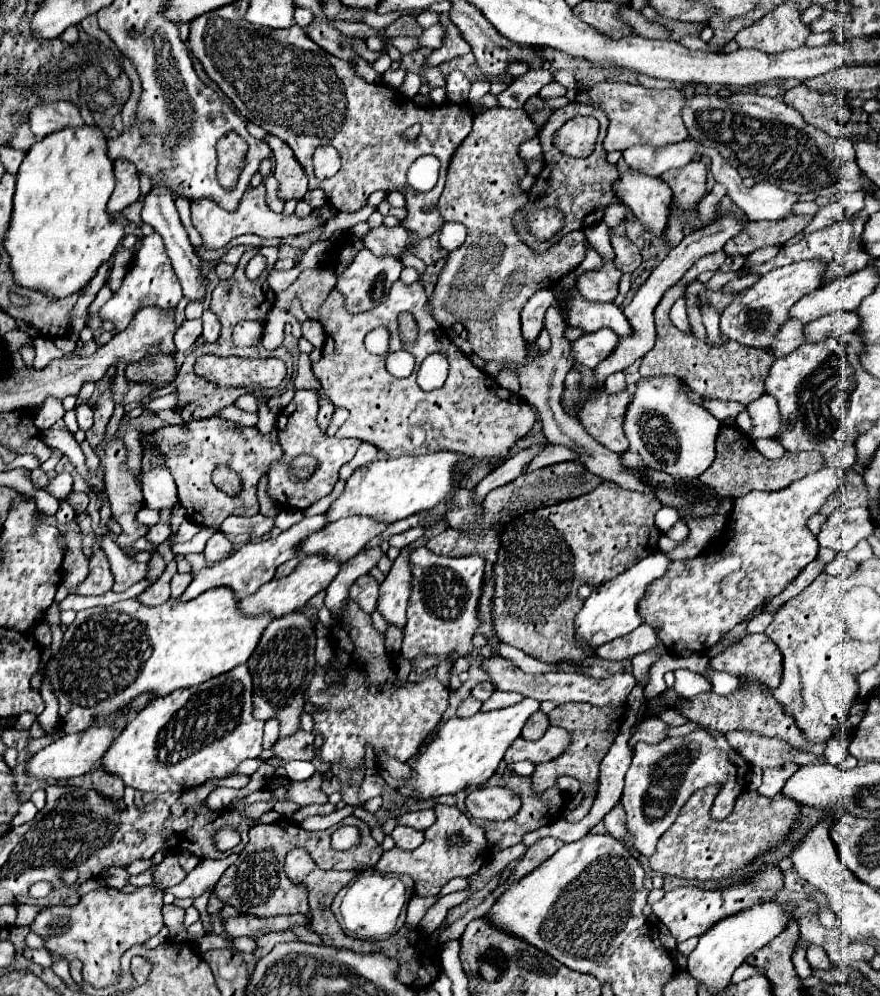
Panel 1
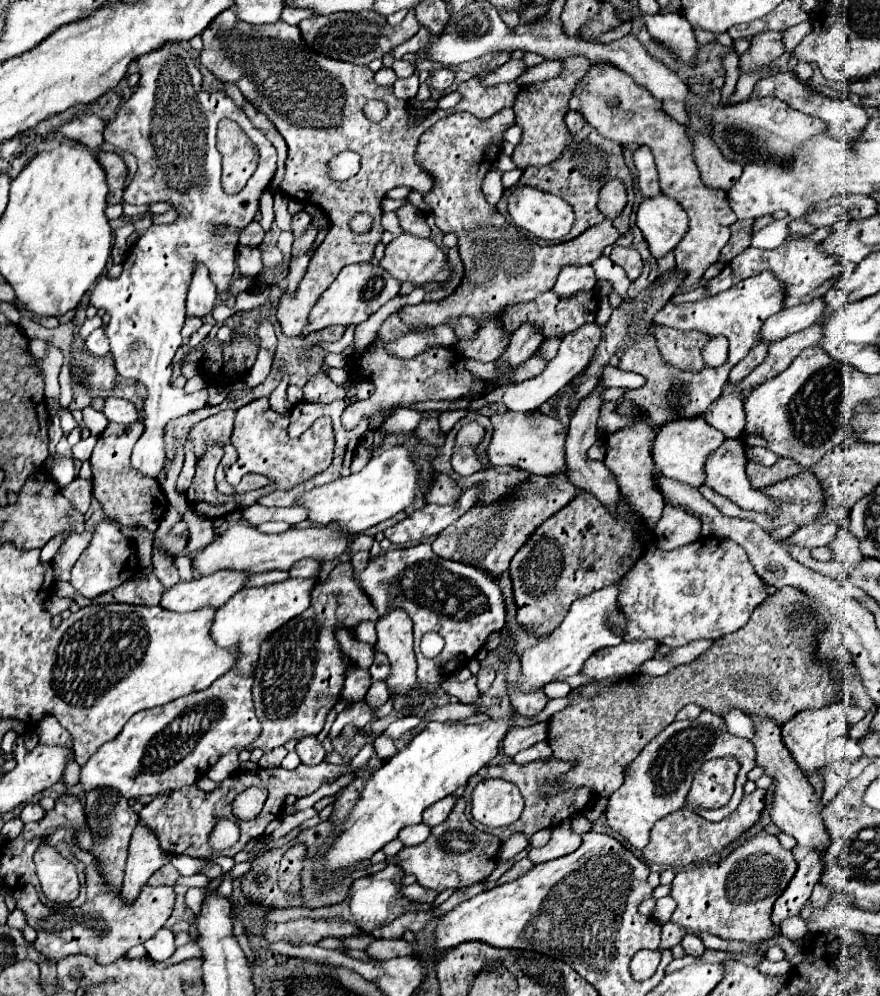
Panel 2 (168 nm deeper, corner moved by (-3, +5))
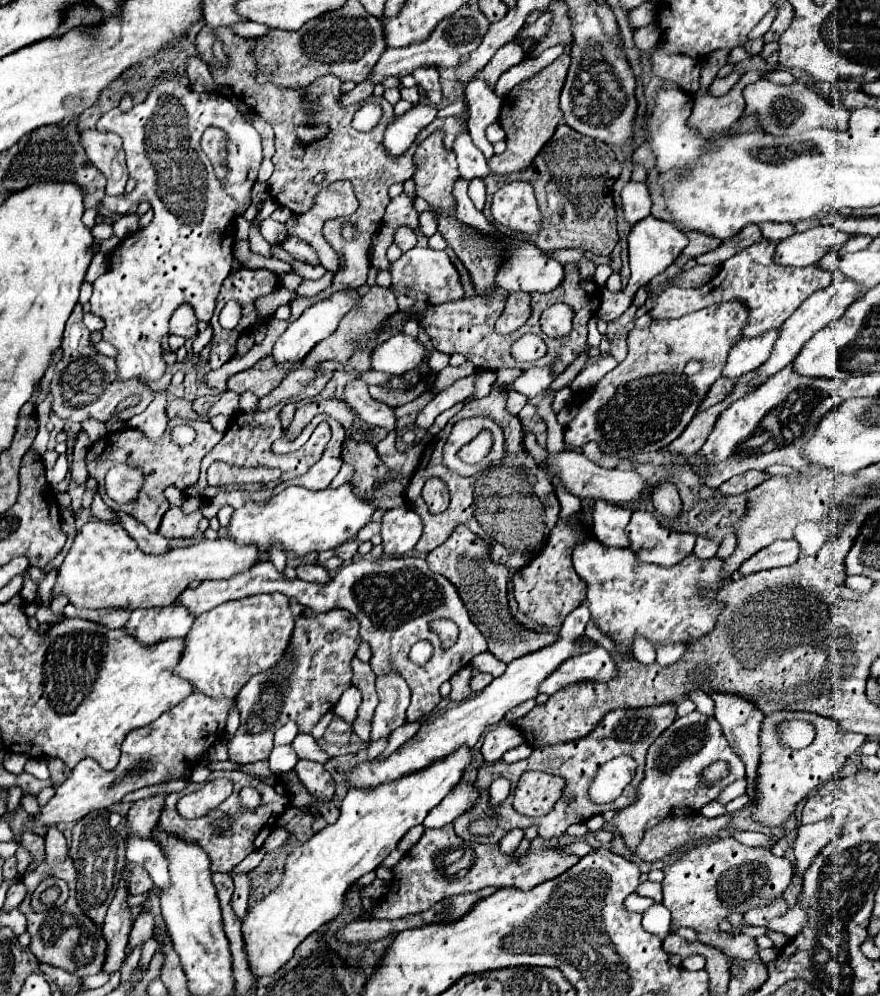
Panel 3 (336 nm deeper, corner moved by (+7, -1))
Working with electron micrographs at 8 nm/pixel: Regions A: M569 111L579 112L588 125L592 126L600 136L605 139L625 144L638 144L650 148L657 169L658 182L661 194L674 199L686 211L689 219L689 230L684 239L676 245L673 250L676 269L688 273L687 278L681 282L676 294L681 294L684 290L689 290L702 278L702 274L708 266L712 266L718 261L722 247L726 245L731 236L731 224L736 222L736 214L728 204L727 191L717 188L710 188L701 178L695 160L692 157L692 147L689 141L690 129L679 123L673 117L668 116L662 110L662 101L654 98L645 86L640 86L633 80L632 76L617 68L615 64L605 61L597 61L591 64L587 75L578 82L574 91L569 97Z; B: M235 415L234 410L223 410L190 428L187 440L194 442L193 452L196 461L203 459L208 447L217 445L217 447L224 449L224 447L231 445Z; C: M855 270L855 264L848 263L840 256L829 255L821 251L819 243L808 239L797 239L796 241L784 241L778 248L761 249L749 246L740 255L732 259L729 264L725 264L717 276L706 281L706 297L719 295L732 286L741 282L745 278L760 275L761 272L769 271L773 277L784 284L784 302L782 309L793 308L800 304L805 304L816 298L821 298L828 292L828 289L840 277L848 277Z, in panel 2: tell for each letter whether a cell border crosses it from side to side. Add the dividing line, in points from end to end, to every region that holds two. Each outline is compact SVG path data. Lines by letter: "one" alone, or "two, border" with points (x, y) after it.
A: one
B: one
C: one

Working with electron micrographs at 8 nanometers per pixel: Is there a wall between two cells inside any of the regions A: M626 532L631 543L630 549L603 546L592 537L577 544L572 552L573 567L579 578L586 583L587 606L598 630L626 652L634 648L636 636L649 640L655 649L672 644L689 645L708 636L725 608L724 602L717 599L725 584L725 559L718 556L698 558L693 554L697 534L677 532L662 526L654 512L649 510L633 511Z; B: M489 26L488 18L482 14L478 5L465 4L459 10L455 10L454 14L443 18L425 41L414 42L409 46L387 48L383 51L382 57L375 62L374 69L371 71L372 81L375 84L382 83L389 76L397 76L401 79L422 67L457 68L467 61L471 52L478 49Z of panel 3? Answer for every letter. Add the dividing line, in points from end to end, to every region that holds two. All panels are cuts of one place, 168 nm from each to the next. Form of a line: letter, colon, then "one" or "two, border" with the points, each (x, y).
A: two, border (628, 549), (641, 561), (660, 565), (672, 565), (688, 553), (692, 553)
B: one

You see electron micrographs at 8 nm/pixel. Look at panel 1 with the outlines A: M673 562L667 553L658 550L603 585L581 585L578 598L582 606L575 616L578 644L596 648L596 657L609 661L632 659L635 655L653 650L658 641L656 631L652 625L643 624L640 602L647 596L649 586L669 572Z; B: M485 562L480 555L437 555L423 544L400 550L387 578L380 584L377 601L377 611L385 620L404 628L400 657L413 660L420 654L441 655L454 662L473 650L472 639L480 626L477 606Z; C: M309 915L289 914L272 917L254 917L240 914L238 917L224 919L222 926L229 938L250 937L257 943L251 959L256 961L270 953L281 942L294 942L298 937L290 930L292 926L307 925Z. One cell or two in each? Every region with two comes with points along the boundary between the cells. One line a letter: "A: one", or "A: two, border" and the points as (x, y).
A: two, border (642, 624), (621, 636), (604, 642), (596, 648)
B: two, border (415, 545), (410, 552), (409, 558), (411, 588), (405, 609), (404, 627)
C: two, border (289, 930), (273, 930), (253, 938)

